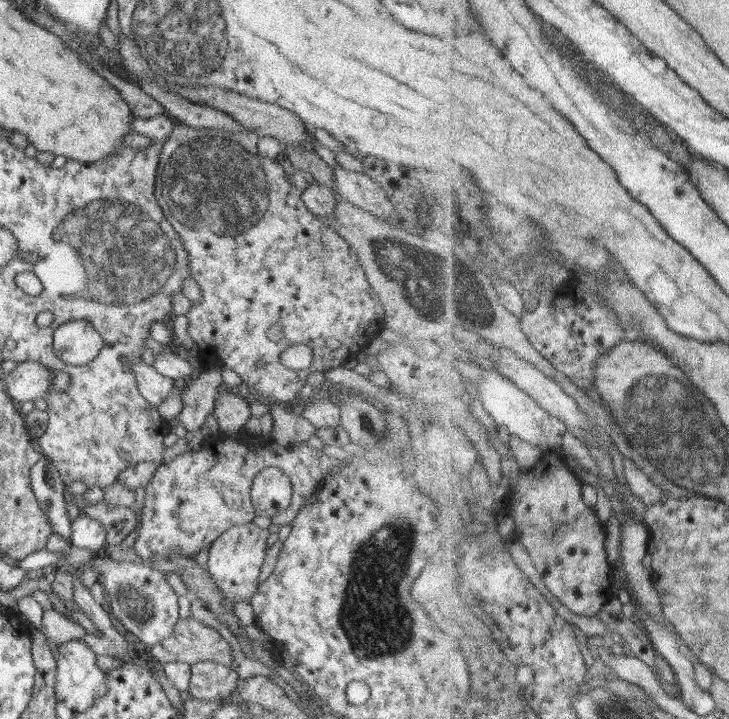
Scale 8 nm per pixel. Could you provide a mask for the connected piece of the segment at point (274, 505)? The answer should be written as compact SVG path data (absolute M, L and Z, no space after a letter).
M266 467L254 477L251 500L257 516L270 516L283 512L290 506L292 483L283 469Z

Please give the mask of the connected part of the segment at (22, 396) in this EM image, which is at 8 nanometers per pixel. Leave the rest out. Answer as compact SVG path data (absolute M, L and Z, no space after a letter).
M21 361L10 373L4 374L5 394L17 404L42 399L49 390L63 392L69 388L72 376L66 372L52 372L40 362Z

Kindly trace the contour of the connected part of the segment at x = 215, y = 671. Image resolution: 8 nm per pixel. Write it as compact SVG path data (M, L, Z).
M205 661L190 665L189 692L200 700L226 700L238 688L239 675L230 667Z

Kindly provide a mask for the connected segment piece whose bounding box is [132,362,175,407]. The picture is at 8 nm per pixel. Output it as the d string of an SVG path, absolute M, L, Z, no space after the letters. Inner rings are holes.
M145 362L134 364L132 373L136 375L137 388L141 396L150 404L158 407L173 392L174 379L160 374L153 366Z

